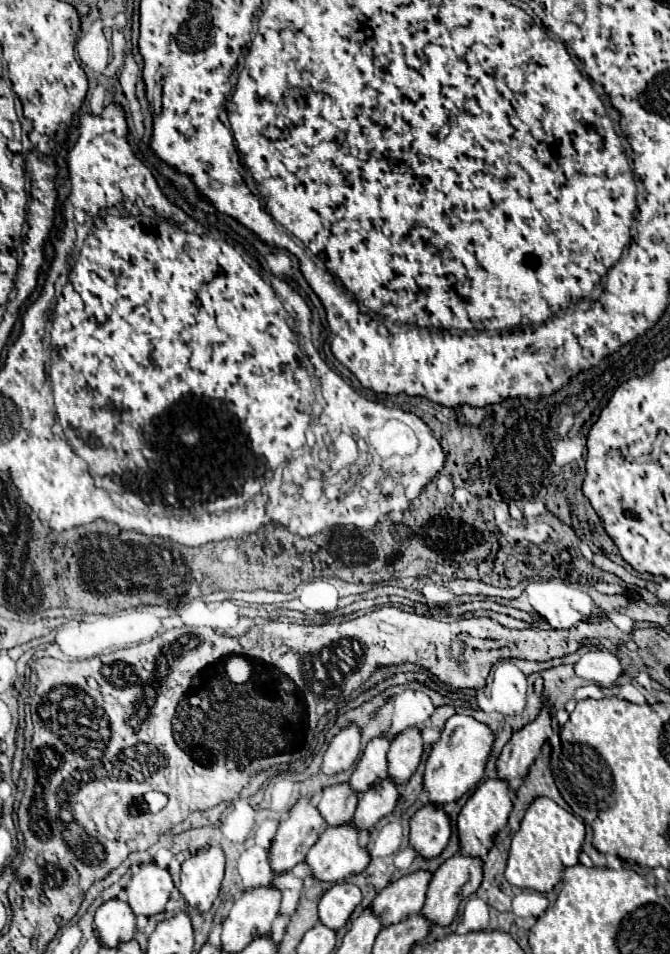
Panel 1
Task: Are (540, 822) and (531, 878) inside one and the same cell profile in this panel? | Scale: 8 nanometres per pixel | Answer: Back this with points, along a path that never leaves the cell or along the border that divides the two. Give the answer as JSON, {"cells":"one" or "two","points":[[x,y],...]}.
{"cells":"one","points":[[533,823],[527,835],[525,871]]}

